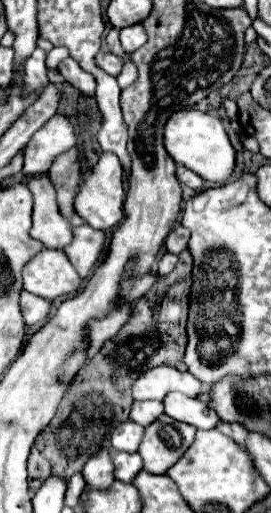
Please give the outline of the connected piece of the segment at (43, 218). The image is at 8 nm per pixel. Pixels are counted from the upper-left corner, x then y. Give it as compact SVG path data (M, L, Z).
M36 178L28 184L34 194L34 226L30 236L40 240L46 248L64 248L72 242L72 226L60 214L56 190L48 178Z

